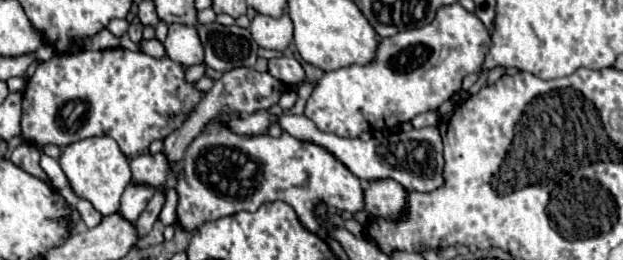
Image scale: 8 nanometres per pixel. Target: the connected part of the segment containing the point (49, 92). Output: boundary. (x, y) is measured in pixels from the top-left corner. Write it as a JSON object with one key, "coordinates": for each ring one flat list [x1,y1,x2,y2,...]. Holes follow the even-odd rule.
{"coordinates":[[123,47,109,51,81,51,77,55,61,57,55,55,53,59,41,63,34,73,23,91,23,119,20,131,21,139,25,143,33,143,37,147,45,147,49,143,67,147,69,143,75,143,79,139,107,135,117,141,117,145,127,157,139,155,147,149,151,141,165,139,171,131,181,127,203,95,195,91,191,83,185,81,183,65,171,61,169,57,153,59,141,51,133,53],[73,99,81,99,81,103,89,107,89,115,85,115,85,123,81,123,81,127,65,127,65,123,61,123,61,107,65,107,65,103,73,103]]}

